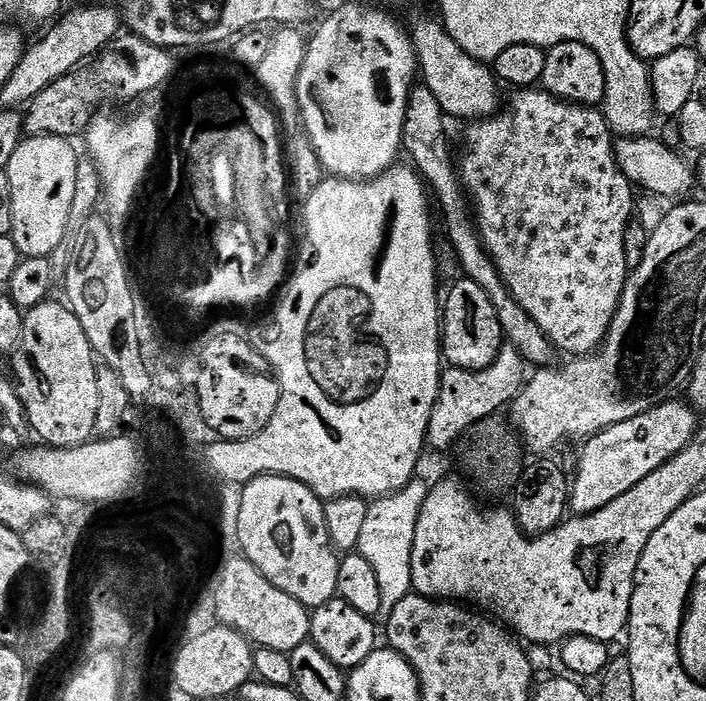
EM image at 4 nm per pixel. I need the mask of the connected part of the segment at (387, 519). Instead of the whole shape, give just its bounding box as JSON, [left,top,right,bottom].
[359,476,429,616]

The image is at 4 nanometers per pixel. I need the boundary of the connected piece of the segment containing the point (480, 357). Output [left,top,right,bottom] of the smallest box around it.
[442,278,506,372]

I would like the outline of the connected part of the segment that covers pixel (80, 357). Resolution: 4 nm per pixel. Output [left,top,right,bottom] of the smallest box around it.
[16,298,98,448]

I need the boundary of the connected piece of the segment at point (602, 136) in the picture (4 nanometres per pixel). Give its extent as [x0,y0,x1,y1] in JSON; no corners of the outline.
[458,87,634,357]

